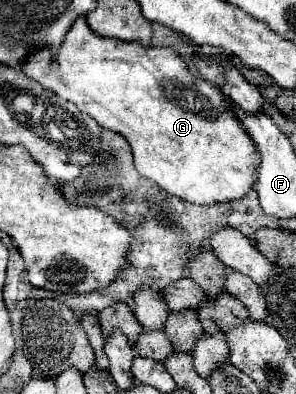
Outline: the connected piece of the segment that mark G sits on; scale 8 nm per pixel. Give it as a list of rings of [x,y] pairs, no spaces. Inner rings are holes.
[[[79,17],[69,29],[59,53],[55,57],[49,51],[33,53],[23,63],[23,73],[51,89],[61,99],[75,103],[79,111],[91,115],[101,127],[121,133],[133,149],[137,171],[171,195],[195,205],[211,205],[217,201],[239,199],[255,185],[253,173],[255,165],[259,163],[259,155],[251,137],[239,125],[239,121],[231,117],[231,109],[223,101],[221,89],[205,79],[193,77],[187,71],[183,57],[173,49],[143,47],[137,45],[137,41],[127,43],[99,37],[87,27],[85,17]],[[53,59],[59,63],[59,69],[49,67]]]

